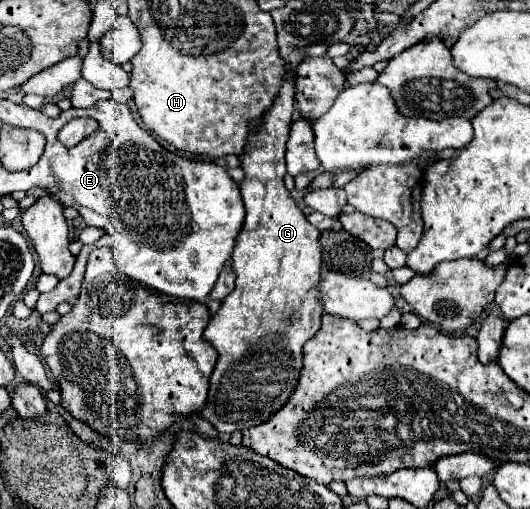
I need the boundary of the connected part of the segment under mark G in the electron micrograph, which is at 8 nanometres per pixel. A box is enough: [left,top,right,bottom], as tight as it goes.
[201,81,321,435]

